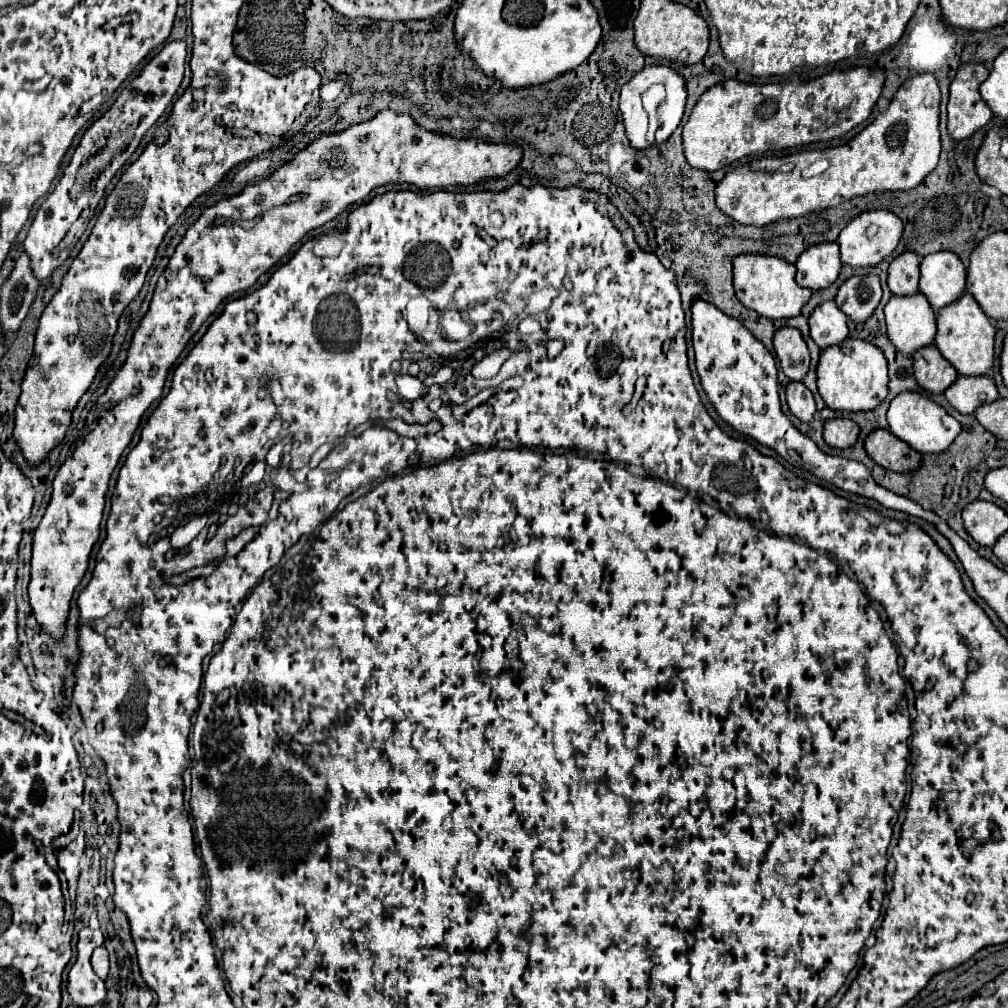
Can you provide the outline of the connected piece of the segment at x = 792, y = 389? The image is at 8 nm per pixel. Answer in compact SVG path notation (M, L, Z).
M789 382L789 386L787 386L787 404L789 404L791 414L795 418L799 418L801 422L811 422L815 412L817 412L815 398L803 382Z

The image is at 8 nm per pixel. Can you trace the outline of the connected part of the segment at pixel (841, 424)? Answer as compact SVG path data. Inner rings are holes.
M833 418L833 420L825 422L823 438L833 448L841 448L841 450L851 448L851 446L855 446L855 442L859 438L859 426L853 420Z

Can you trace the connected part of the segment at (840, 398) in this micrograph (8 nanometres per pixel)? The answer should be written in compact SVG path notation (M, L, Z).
M849 338L849 350L841 346L831 346L821 352L817 366L817 388L821 398L831 410L837 412L869 412L879 406L889 392L889 376L887 376L887 360L877 350L877 346L869 342L859 342Z

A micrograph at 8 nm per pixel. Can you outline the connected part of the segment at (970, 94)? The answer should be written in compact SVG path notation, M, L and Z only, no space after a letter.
M963 64L957 70L947 104L947 132L953 140L965 140L993 118L979 96L979 86L987 80L987 74L983 64Z

